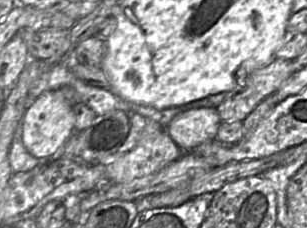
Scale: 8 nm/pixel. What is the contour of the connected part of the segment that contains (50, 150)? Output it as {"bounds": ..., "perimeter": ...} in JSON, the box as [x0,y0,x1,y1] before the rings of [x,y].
{"bounds":[22,90,75,161],"perimeter":[[[59,90],[45,91],[26,109],[22,118],[22,142],[41,161],[50,160],[75,132],[74,114]]]}

